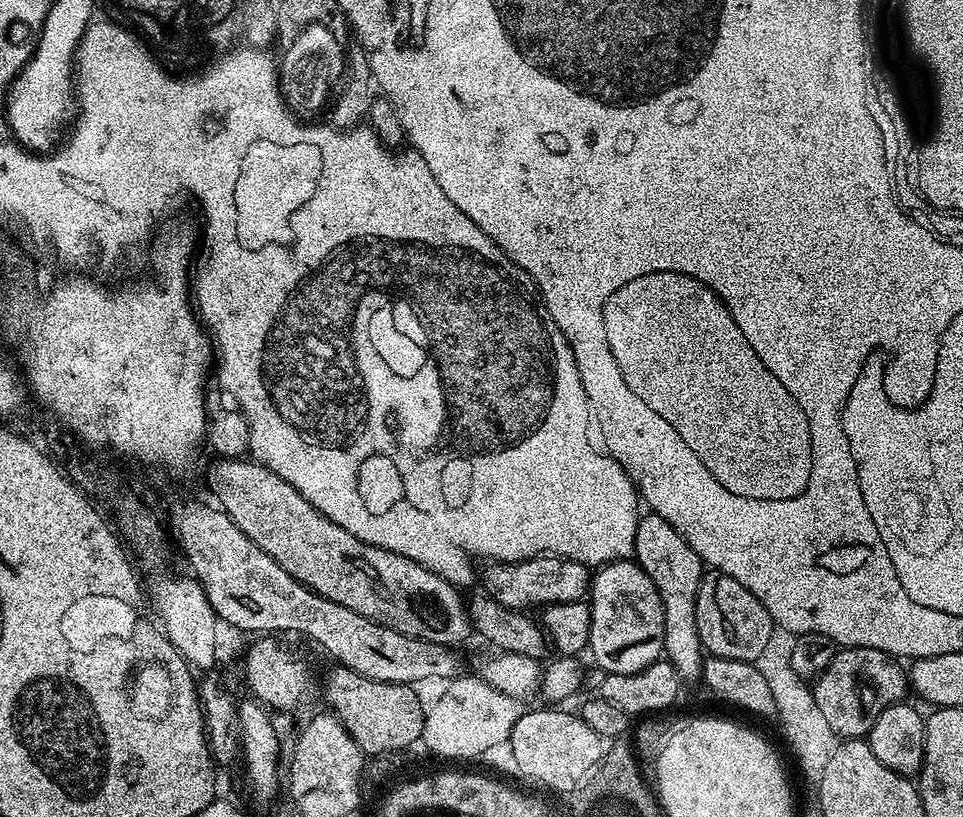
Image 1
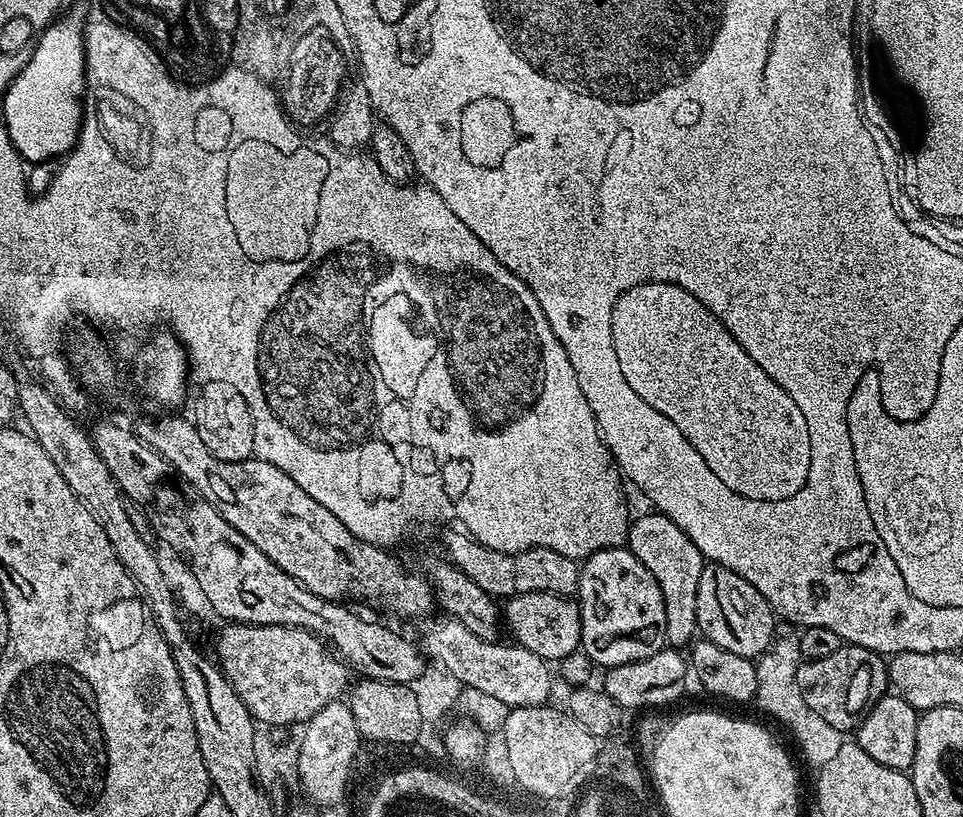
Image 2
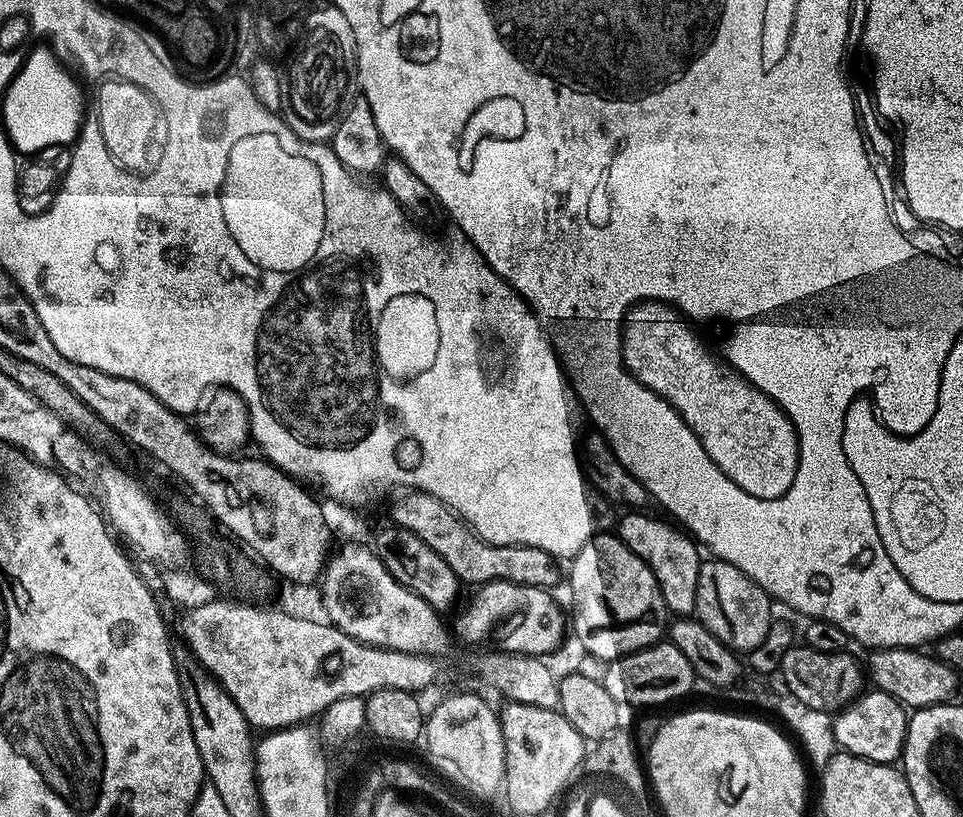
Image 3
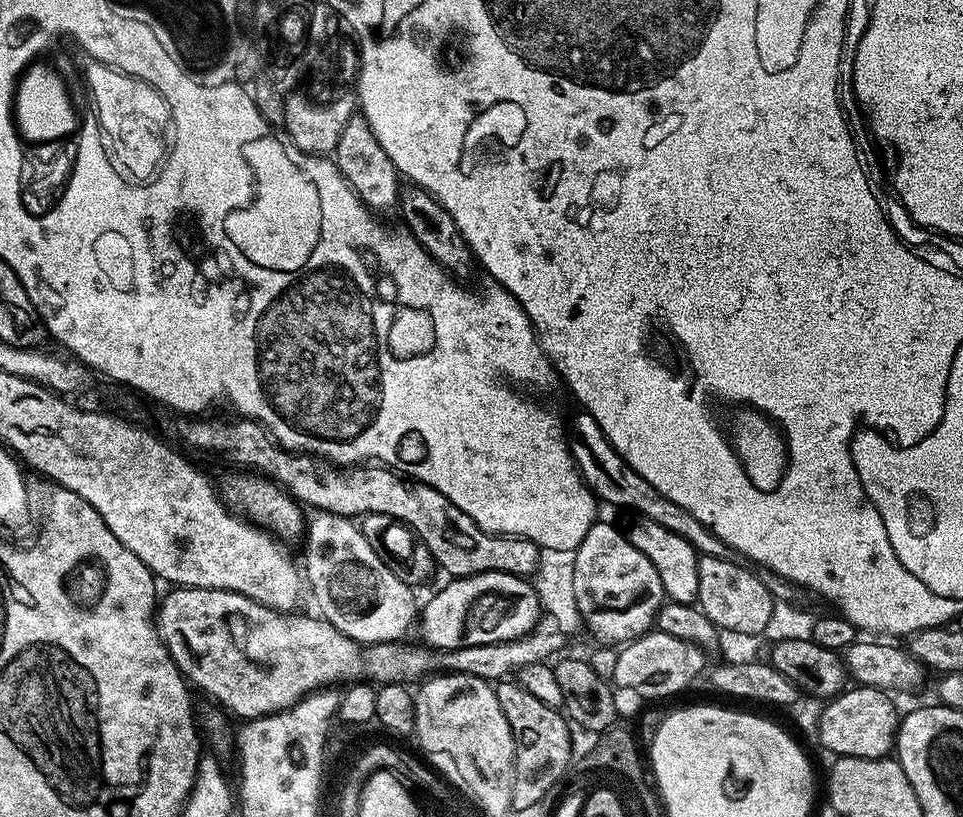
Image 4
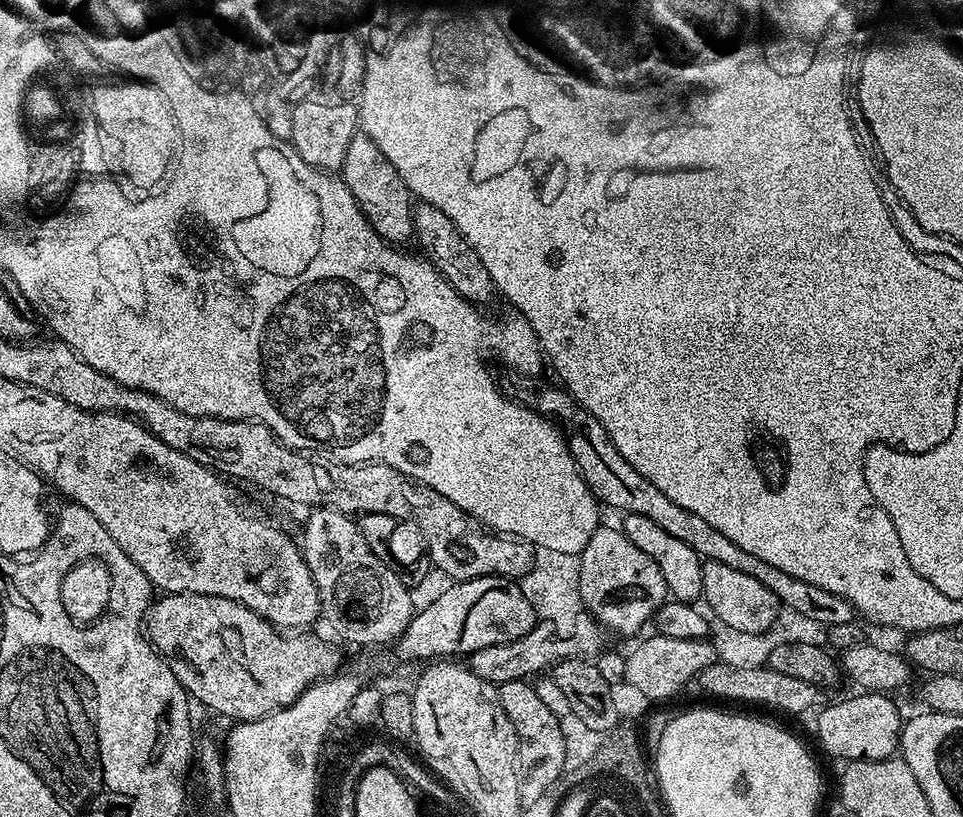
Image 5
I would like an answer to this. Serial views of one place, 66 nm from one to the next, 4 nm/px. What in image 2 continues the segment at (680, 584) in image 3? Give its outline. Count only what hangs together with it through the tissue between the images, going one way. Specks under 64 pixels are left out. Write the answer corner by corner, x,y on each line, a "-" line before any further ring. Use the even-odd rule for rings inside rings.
648,510
645,516
640,516
637,520
635,517
629,523
626,547
654,574
661,587
666,608
667,643
677,650
691,645
698,632
698,578
702,578
706,563
698,546
694,546
694,542
690,542
686,533
670,518
666,518
661,512

